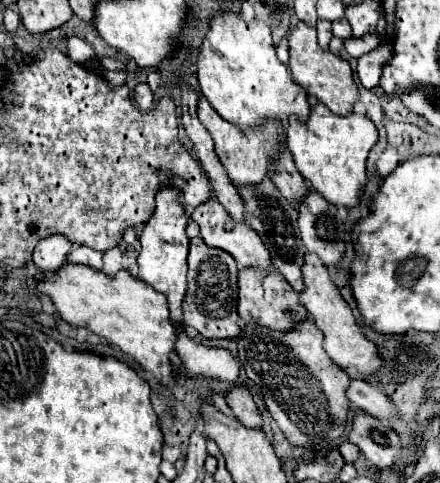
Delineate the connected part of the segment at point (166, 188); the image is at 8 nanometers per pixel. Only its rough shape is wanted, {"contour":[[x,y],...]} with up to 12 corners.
{"contour":[[180,190],[156,192],[138,278],[182,320],[190,238]]}

